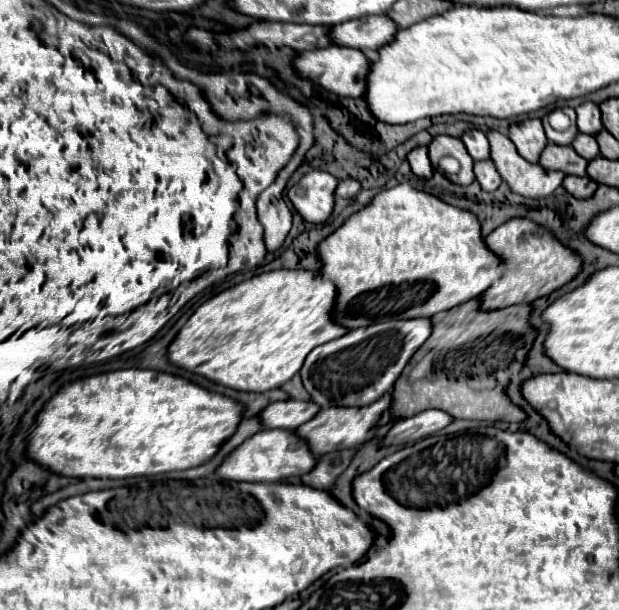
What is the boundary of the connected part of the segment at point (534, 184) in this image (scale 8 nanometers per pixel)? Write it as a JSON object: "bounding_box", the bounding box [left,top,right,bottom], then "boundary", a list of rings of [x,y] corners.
{"bounding_box":[487,130,565,198],"boundary":[[[489,130],[487,134],[491,160],[503,182],[511,192],[525,198],[547,198],[555,188],[561,186],[565,174],[545,170],[539,164],[529,164],[519,156],[513,142],[505,134]]]}

